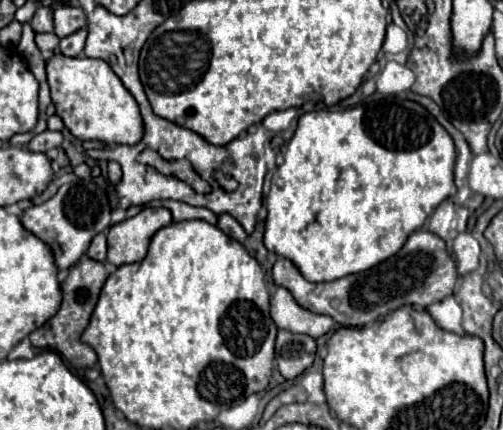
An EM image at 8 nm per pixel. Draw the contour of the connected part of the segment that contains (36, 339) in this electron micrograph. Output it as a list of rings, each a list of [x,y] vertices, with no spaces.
[[[83,258],[81,264],[69,268],[69,276],[61,284],[61,290],[63,290],[61,308],[41,328],[37,328],[35,332],[29,334],[31,344],[37,346],[37,348],[45,348],[45,350],[53,350],[53,352],[61,354],[65,360],[69,360],[69,364],[73,368],[91,368],[91,366],[95,366],[97,364],[97,354],[91,346],[81,342],[81,334],[89,324],[91,312],[97,304],[97,298],[99,298],[99,292],[101,292],[105,280],[107,280],[107,270],[105,270],[103,264],[97,264],[97,260]]]

